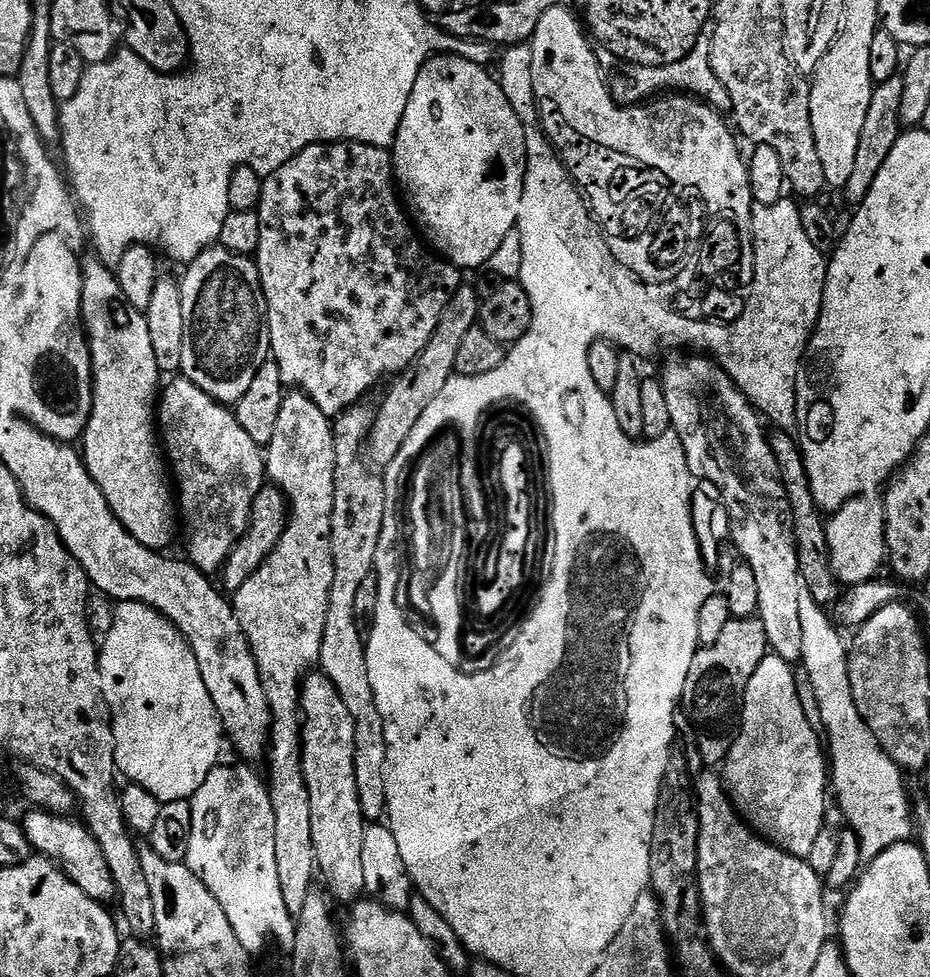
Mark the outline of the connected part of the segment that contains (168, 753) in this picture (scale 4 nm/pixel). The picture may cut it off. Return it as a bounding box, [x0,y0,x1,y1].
[98,600,226,805]

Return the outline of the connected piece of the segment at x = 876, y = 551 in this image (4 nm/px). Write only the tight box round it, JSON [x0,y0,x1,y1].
[827,498,886,585]

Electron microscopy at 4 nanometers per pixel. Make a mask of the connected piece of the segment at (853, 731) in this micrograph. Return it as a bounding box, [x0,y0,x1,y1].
[798,587,914,862]

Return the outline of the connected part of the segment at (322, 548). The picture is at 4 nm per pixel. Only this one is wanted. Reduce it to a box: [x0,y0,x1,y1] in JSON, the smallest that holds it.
[230,390,336,918]

